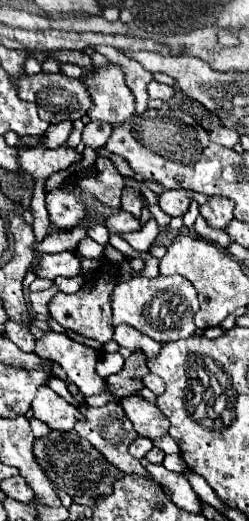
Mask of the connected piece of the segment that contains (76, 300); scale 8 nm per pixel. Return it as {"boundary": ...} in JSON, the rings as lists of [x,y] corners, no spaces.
{"boundary":[[[104,263],[104,267],[98,269],[98,281],[90,291],[78,291],[74,295],[66,295],[66,293],[56,293],[52,297],[52,301],[48,303],[48,311],[50,315],[64,327],[64,329],[72,329],[88,339],[94,339],[98,343],[108,343],[112,339],[112,309],[108,305],[108,299],[112,295],[112,287],[118,283],[116,279],[116,267],[110,263]]]}

